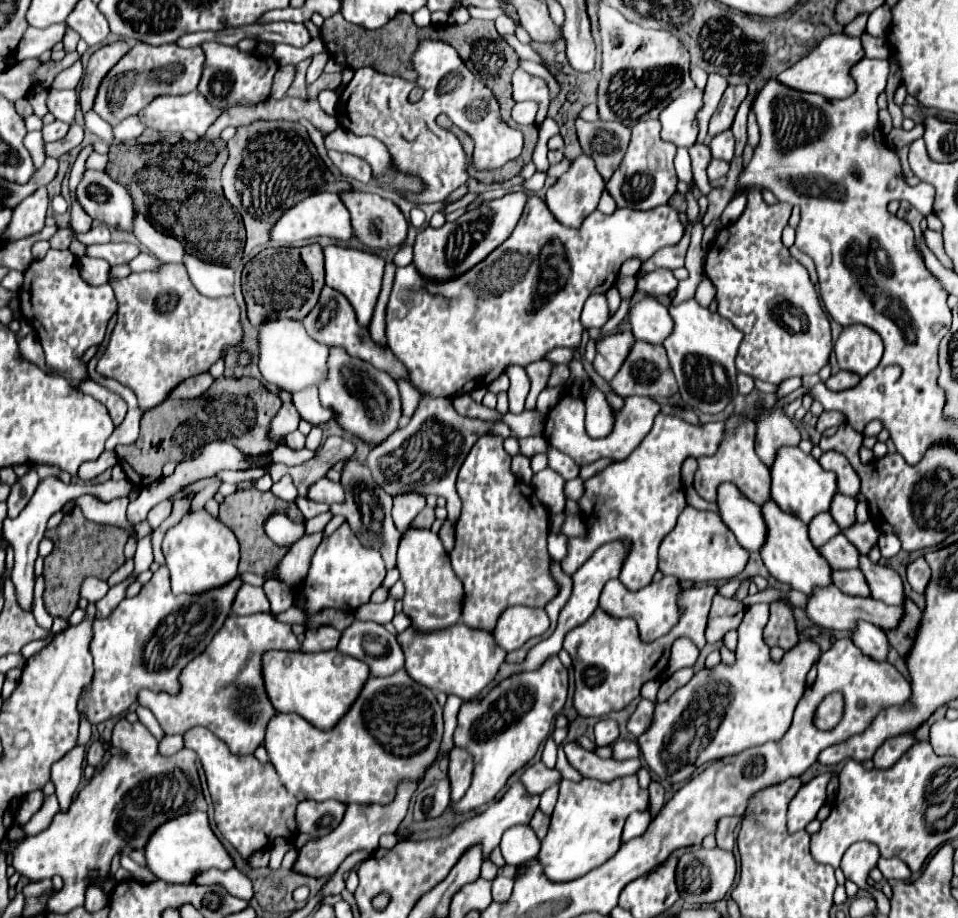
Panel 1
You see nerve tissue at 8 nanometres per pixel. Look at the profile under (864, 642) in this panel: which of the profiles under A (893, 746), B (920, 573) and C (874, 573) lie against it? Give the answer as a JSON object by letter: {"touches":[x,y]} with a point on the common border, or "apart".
{"A":"apart","B":"apart","C":"apart"}

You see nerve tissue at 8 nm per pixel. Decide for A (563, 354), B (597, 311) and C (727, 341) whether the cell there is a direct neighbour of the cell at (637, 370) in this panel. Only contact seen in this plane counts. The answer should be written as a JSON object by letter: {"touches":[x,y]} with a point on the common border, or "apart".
{"A":"apart","B":"apart","C":{"touches":[671,369]}}

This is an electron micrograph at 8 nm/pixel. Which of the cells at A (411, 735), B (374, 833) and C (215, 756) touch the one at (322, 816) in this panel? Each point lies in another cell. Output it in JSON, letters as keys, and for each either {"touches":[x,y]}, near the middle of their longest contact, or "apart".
{"A":{"touches":[324,800]},"B":{"touches":[336,826]},"C":{"touches":[294,818]}}

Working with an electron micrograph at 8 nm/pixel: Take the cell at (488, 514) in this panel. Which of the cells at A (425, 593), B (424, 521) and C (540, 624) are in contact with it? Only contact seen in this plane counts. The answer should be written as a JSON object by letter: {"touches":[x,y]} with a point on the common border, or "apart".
{"A":{"touches":[461,582]},"B":"apart","C":{"touches":[514,606]}}

